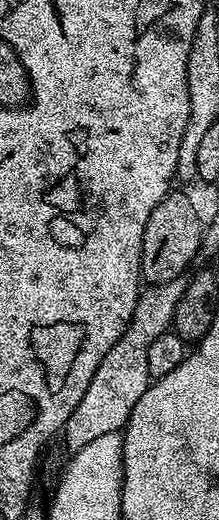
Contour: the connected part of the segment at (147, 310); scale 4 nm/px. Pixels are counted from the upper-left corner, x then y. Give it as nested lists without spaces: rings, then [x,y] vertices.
[[[180,276],[172,281],[149,284],[141,290],[135,303],[134,314],[122,337],[111,346],[110,352],[106,353],[74,413],[67,418],[62,432],[67,454],[79,451],[87,442],[94,441],[103,434],[121,432],[128,423],[130,413],[152,382],[147,364],[150,344],[172,327],[173,315],[177,311],[182,294],[185,293],[187,283],[187,278]]]

